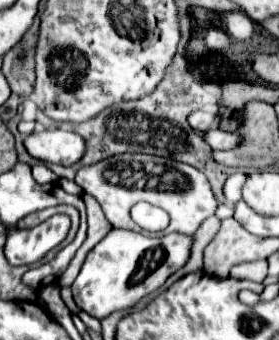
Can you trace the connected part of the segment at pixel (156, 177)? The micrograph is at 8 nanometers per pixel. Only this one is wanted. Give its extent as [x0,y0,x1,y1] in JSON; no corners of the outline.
[75,154,217,234]

